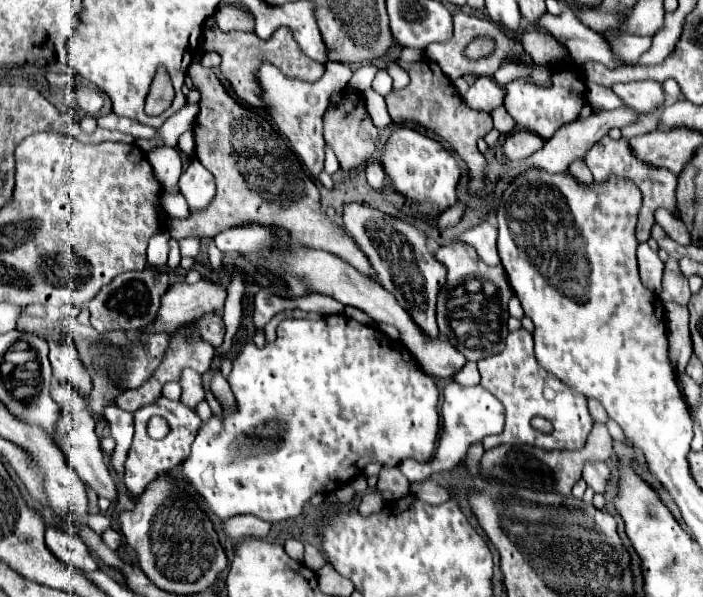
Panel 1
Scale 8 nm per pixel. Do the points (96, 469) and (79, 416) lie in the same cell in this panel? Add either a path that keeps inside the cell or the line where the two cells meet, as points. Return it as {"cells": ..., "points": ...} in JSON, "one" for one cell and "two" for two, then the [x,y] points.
{"cells":"one","points":[[88,442]]}

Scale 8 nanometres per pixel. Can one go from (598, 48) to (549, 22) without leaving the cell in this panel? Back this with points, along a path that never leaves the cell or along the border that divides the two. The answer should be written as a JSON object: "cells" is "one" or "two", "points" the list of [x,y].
{"cells":"one","points":[[593,41]]}

